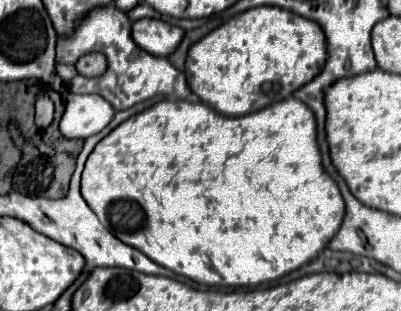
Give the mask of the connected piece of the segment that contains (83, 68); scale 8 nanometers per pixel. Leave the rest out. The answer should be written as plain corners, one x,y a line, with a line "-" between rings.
86,53
76,61
76,71
84,77
98,77
106,71
106,57
102,53

